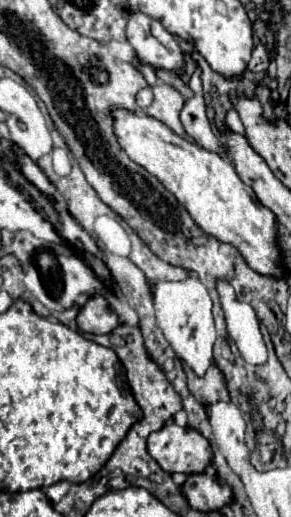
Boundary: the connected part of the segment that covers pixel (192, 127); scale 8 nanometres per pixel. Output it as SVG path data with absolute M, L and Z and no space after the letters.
M194 72L190 80L190 90L194 96L184 104L184 110L180 114L180 120L184 124L184 130L188 136L192 136L202 148L208 148L212 152L224 154L224 146L220 144L220 138L214 136L210 120L206 118L206 106L204 106L204 94L198 72Z

